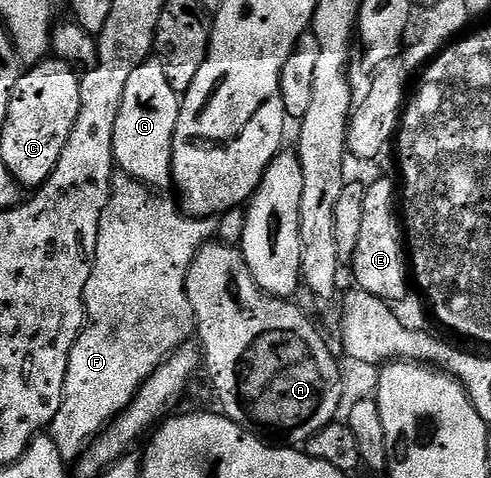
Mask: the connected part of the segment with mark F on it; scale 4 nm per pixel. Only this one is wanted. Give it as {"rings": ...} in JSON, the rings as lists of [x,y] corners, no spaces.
{"rings":[[[117,174],[113,177],[113,189],[109,191],[109,201],[103,210],[103,218],[99,222],[99,242],[97,243],[97,257],[93,259],[91,266],[91,278],[87,278],[85,287],[85,329],[79,334],[75,346],[71,350],[71,358],[67,362],[67,378],[65,379],[65,393],[63,402],[59,406],[59,414],[55,414],[51,425],[51,435],[55,446],[59,446],[59,454],[63,454],[66,462],[76,462],[81,459],[86,448],[128,408],[137,392],[149,381],[149,376],[155,374],[155,370],[176,348],[182,348],[184,344],[190,343],[195,332],[193,323],[193,311],[191,302],[187,298],[185,279],[189,273],[191,262],[199,254],[204,244],[210,243],[218,235],[219,224],[213,218],[194,218],[186,214],[180,203],[172,195],[162,194],[160,191],[147,188],[138,180],[133,180],[124,174]]]}

